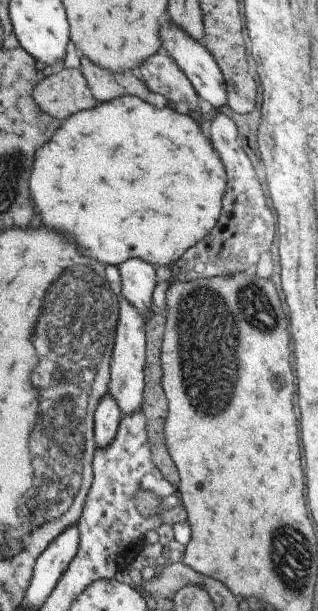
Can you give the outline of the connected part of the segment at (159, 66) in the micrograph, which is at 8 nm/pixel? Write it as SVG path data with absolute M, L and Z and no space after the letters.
M165 51L147 58L136 71L147 87L162 95L169 105L185 101L189 110L198 109L197 95L191 82Z

